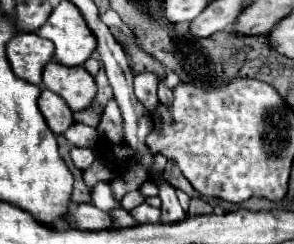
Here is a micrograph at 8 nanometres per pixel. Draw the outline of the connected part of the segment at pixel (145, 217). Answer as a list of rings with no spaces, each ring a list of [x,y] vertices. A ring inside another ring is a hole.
[[[148,203],[138,205],[136,209],[130,211],[130,215],[138,221],[138,223],[150,223],[150,221],[160,221],[160,209],[150,207]]]

